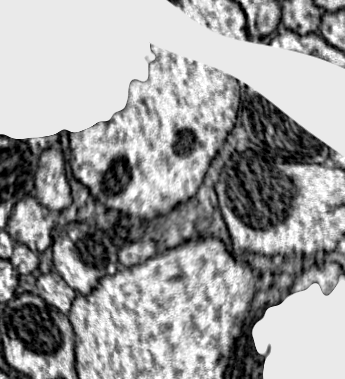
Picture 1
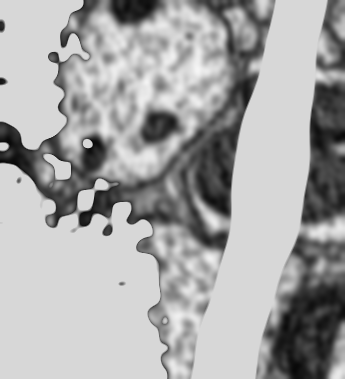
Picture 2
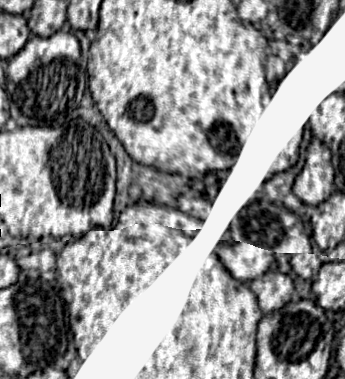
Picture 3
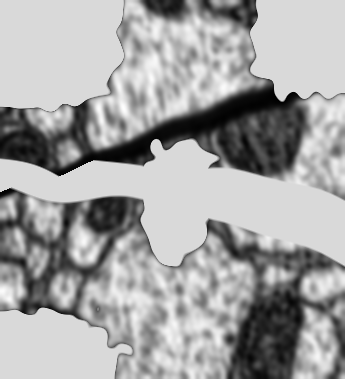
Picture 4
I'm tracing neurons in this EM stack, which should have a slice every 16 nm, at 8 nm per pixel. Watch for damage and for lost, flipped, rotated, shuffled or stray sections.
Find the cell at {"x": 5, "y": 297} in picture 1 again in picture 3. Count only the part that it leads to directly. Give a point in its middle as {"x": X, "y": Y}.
{"x": 338, "y": 281}

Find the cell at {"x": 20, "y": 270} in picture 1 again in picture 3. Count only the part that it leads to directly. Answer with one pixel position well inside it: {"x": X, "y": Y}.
{"x": 304, "y": 264}

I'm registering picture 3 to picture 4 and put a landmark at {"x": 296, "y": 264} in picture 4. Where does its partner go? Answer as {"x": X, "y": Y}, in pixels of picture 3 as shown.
{"x": 19, "y": 252}

